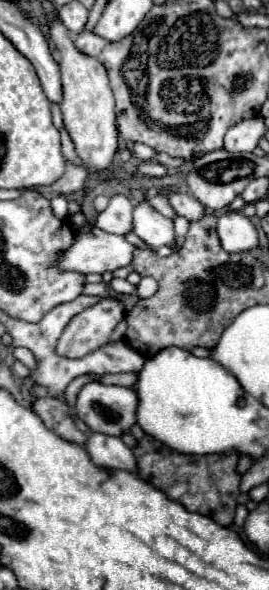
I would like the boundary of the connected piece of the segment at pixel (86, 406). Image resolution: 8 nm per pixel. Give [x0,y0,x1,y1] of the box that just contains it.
[77,382,139,436]

